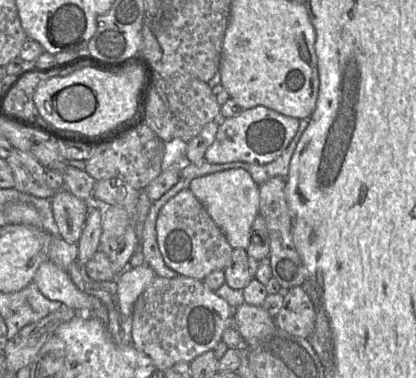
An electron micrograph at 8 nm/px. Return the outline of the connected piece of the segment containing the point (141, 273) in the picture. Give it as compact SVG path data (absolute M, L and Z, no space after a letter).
M148 265L117 275L118 310L122 317L131 318L135 302L155 277L155 272Z

